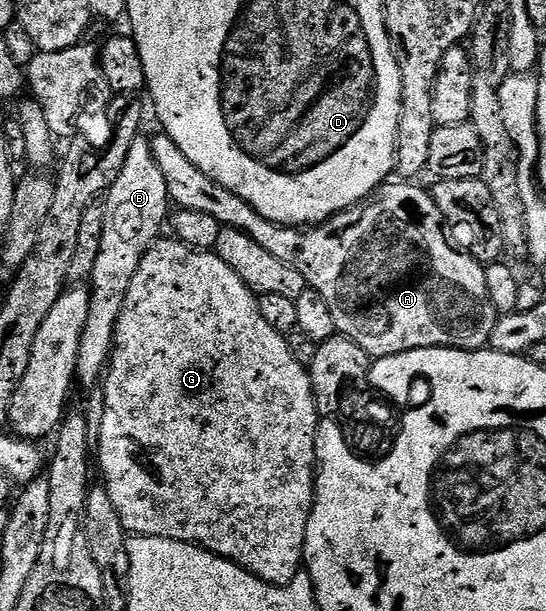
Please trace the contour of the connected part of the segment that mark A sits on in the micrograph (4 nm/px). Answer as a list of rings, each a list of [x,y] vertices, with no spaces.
[[[162,133],[152,134],[150,140],[153,157],[161,168],[161,177],[165,177],[167,198],[176,208],[205,213],[209,217],[217,217],[217,221],[224,227],[241,229],[249,237],[253,237],[253,241],[257,241],[257,245],[261,245],[263,249],[273,253],[273,257],[285,261],[285,265],[293,265],[293,269],[297,269],[297,273],[301,273],[301,277],[305,277],[308,288],[321,293],[321,297],[325,297],[325,301],[329,304],[329,310],[333,312],[336,332],[357,341],[357,345],[361,345],[361,349],[365,349],[365,353],[370,355],[372,360],[384,359],[390,355],[405,353],[413,349],[429,349],[430,347],[452,347],[458,351],[481,351],[490,344],[495,326],[499,324],[500,314],[499,310],[493,305],[493,297],[489,297],[489,284],[485,281],[486,266],[478,263],[472,255],[467,255],[459,250],[451,242],[448,232],[445,230],[441,209],[435,204],[434,194],[428,188],[426,191],[423,187],[414,187],[416,184],[411,181],[398,181],[399,183],[388,181],[362,205],[346,207],[345,210],[338,211],[334,217],[325,220],[324,223],[312,225],[306,229],[286,227],[261,217],[261,213],[257,213],[253,209],[253,205],[249,205],[249,201],[245,201],[240,195],[229,189],[225,189],[221,184],[215,183],[213,177],[201,173],[201,169],[197,169],[197,165],[193,165],[193,161],[189,161],[189,157],[185,157],[185,153],[181,153],[181,149],[177,149],[177,145],[167,135]]]

